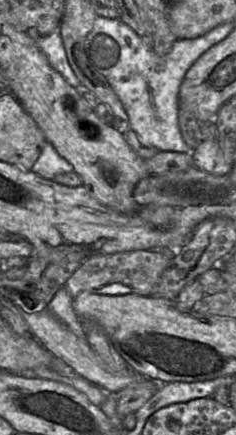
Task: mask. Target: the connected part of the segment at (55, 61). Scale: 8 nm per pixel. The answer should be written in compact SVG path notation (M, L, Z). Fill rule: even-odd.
M60 26L50 35L44 37L40 36L36 28L30 28L27 34L35 40L37 46L45 54L50 66L60 73L69 85L75 88L81 85L68 62Z

